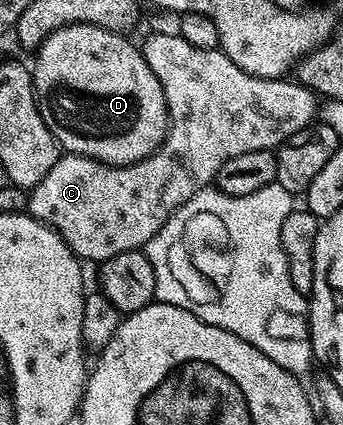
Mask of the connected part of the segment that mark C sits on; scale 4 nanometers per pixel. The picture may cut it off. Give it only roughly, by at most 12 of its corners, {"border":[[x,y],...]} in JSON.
{"border":[[158,31],[170,124],[127,167],[63,154],[28,214],[98,265],[145,248],[224,161],[319,96]]}

